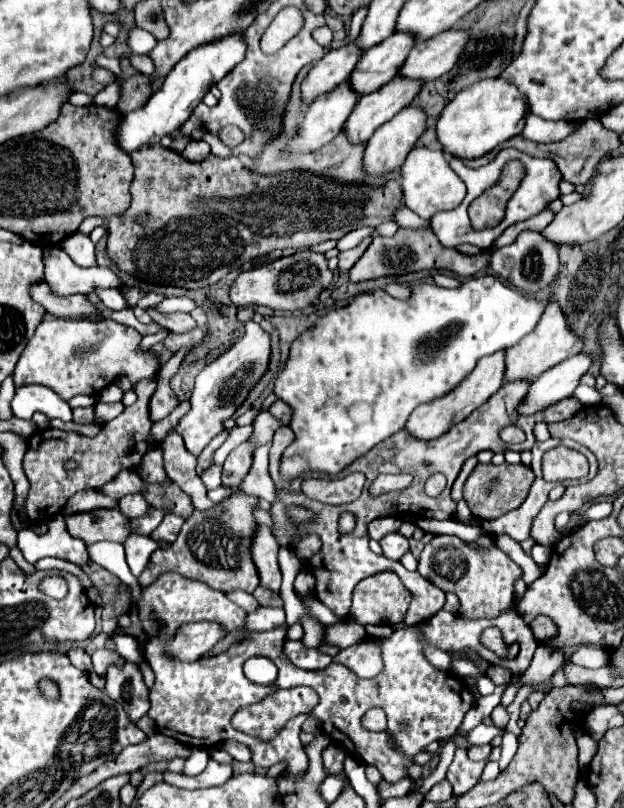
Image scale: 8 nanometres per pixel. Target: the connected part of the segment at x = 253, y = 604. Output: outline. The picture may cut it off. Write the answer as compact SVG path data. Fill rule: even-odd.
M232 590L232 592L226 592L226 596L228 596L234 604L238 604L240 608L244 608L246 612L254 612L254 610L258 608L256 598L254 598L252 594L248 594L248 592L242 592L242 590Z

